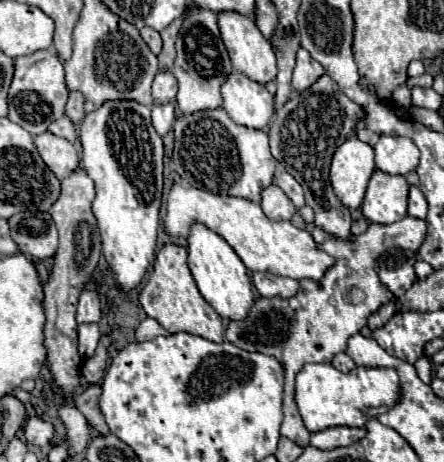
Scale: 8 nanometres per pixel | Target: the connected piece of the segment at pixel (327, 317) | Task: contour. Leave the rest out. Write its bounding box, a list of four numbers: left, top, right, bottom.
[226,217,426,445]

